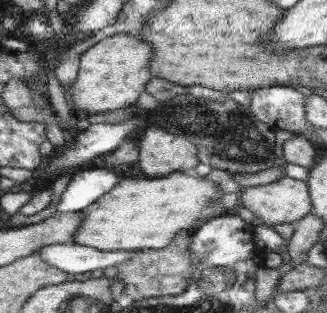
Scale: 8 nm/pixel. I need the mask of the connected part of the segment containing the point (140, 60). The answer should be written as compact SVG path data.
M139 34L114 35L94 45L82 56L77 83L74 84L69 105L80 115L96 115L134 106L146 94L146 86L157 75L150 69L154 47L142 41Z

